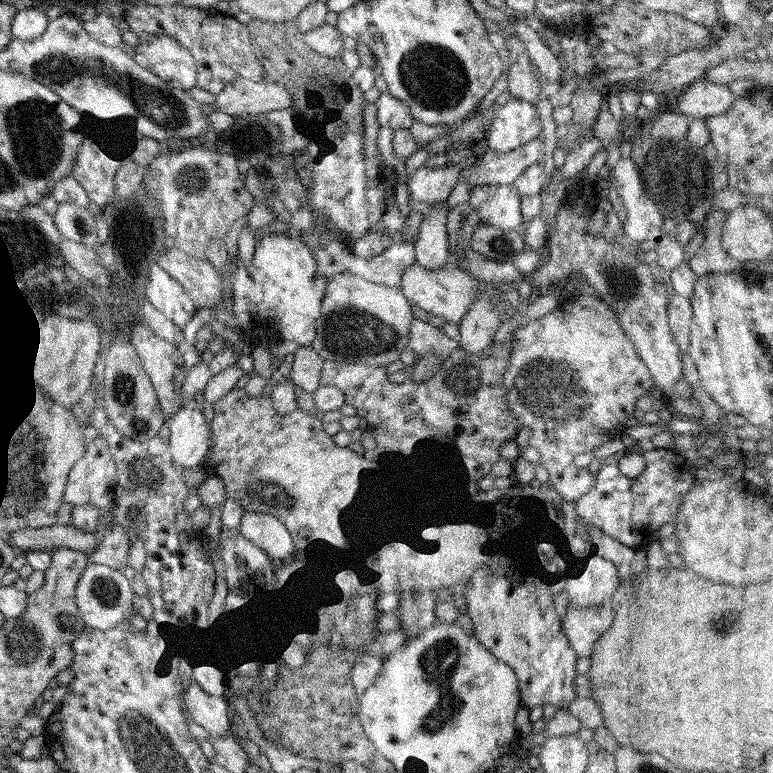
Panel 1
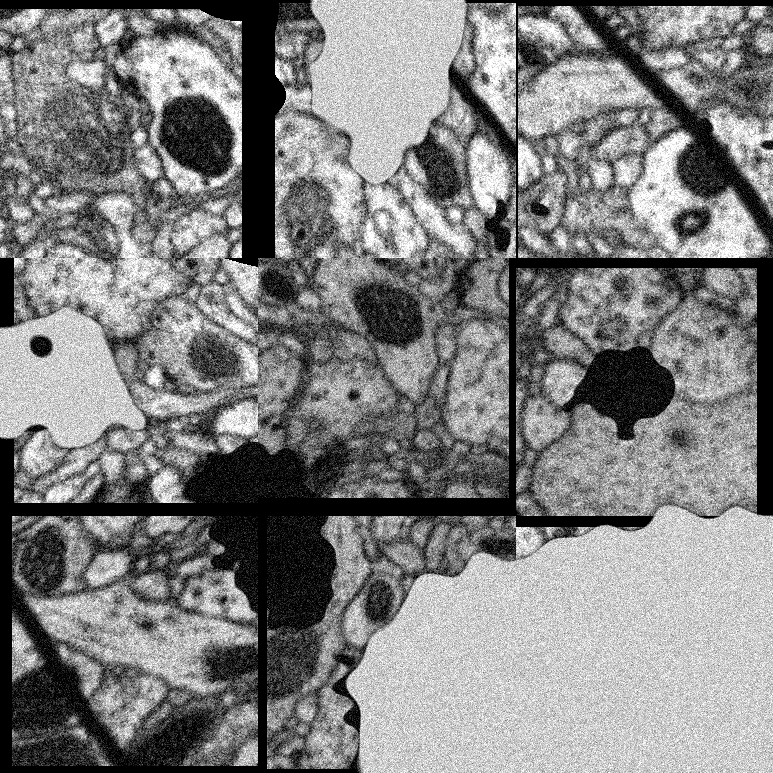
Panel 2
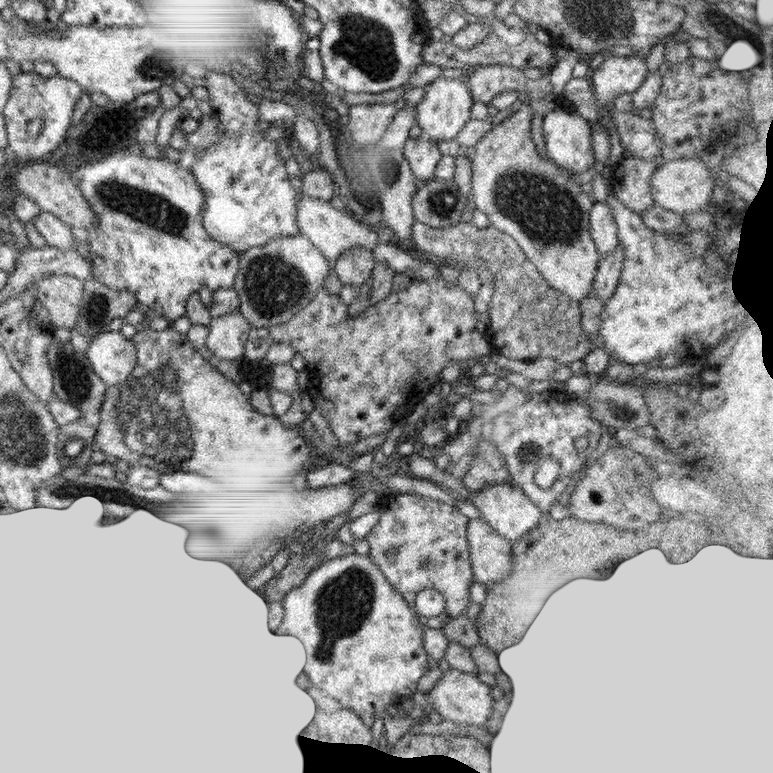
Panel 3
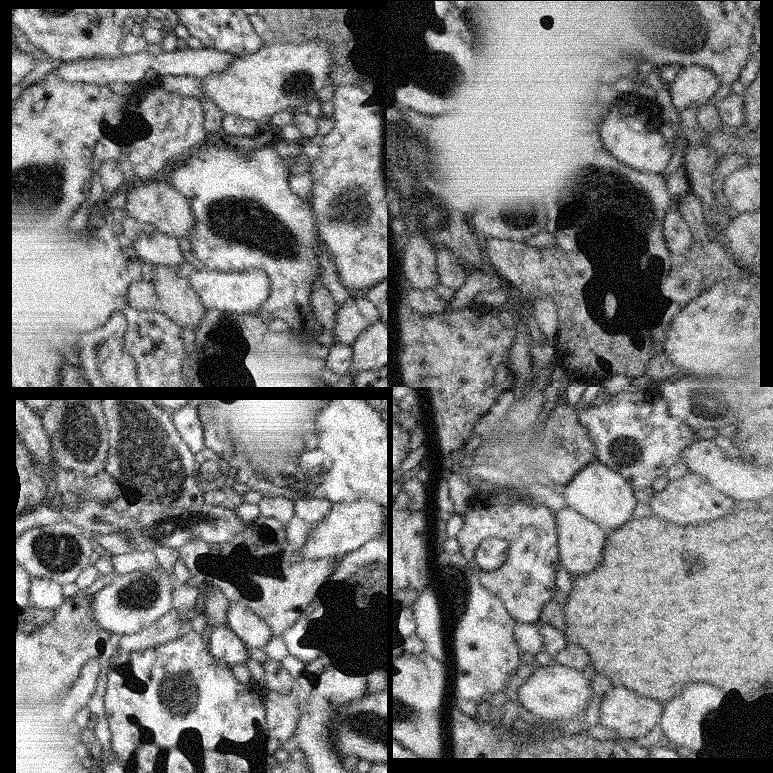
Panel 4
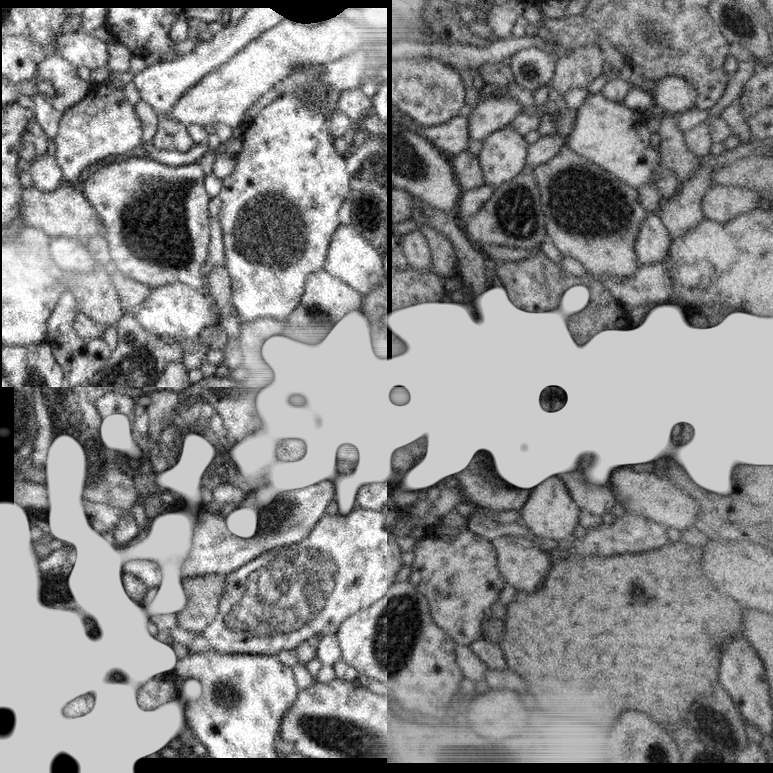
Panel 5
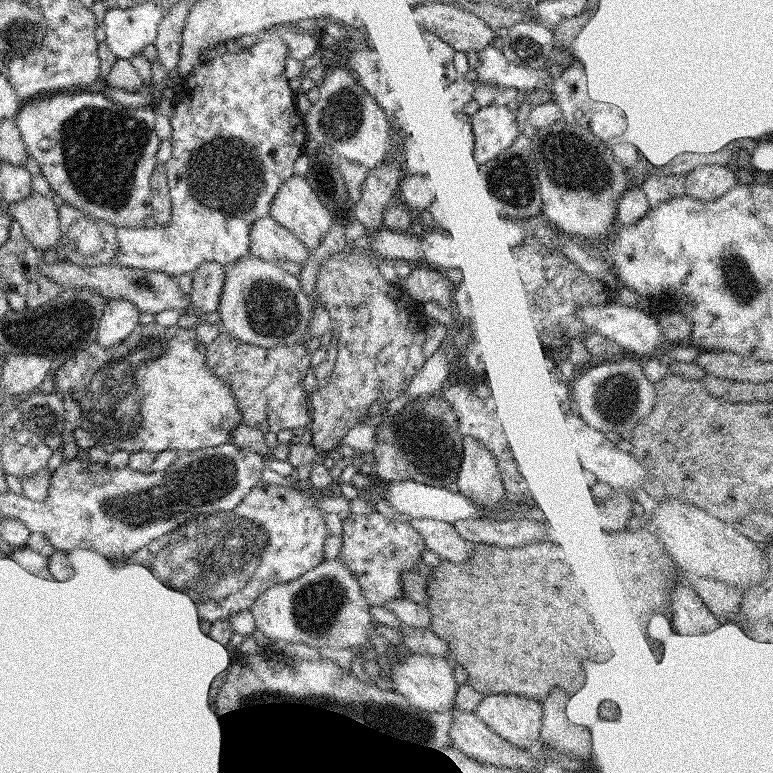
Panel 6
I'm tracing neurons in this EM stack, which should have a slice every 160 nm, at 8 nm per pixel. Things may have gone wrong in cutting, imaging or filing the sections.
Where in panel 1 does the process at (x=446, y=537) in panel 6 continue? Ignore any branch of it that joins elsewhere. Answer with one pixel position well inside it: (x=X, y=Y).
(x=583, y=628)

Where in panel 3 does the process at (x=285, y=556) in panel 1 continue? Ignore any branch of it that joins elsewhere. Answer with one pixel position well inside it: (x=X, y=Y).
(x=176, y=483)

